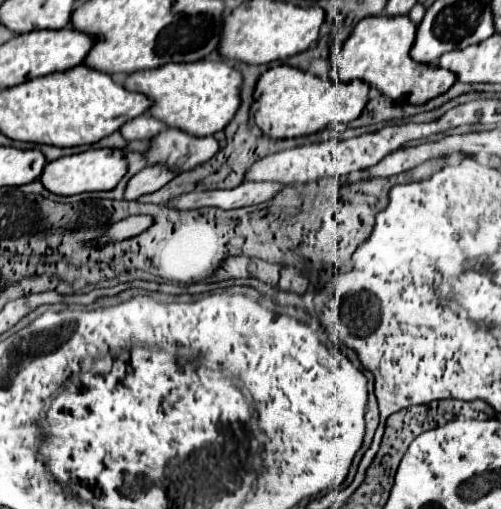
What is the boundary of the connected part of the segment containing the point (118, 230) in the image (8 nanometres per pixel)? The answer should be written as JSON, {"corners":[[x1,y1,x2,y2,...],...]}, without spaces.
{"corners":[[134,215,134,217,122,219,122,221,114,223,104,237,98,239,98,245,108,243,108,241,122,241,122,239,134,237,134,235,142,233,144,229,148,229,150,225,152,225,152,217,146,217,146,215]]}

